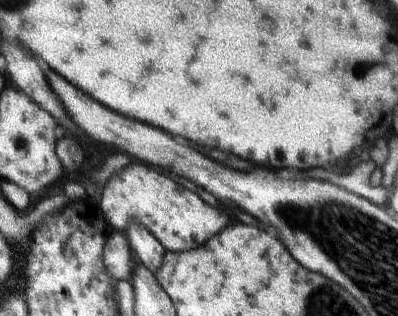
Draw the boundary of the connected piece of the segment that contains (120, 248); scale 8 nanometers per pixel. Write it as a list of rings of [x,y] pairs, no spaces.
[[[114,229],[106,240],[102,261],[104,261],[104,269],[108,269],[108,275],[114,281],[131,281],[136,258],[130,250],[125,235],[119,230]]]

